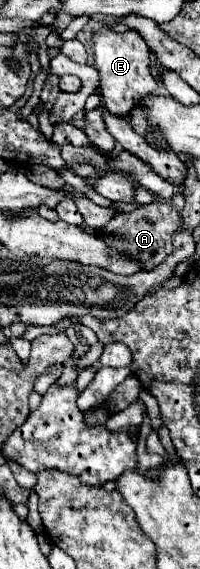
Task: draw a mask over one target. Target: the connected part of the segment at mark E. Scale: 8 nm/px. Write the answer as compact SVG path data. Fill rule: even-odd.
M103 25L95 35L93 35L93 53L95 53L95 69L99 71L101 85L99 91L105 97L107 109L115 115L127 115L131 113L131 105L139 101L139 97L155 93L157 81L151 75L151 59L149 59L149 47L145 39L135 31L129 29L125 33L115 33L113 27Z

